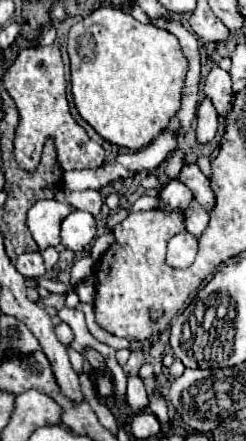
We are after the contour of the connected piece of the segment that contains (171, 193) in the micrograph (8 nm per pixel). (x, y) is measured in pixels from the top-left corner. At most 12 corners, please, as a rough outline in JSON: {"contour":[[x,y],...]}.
{"contour":[[180,180],[160,192],[158,208],[184,218],[194,194]]}

